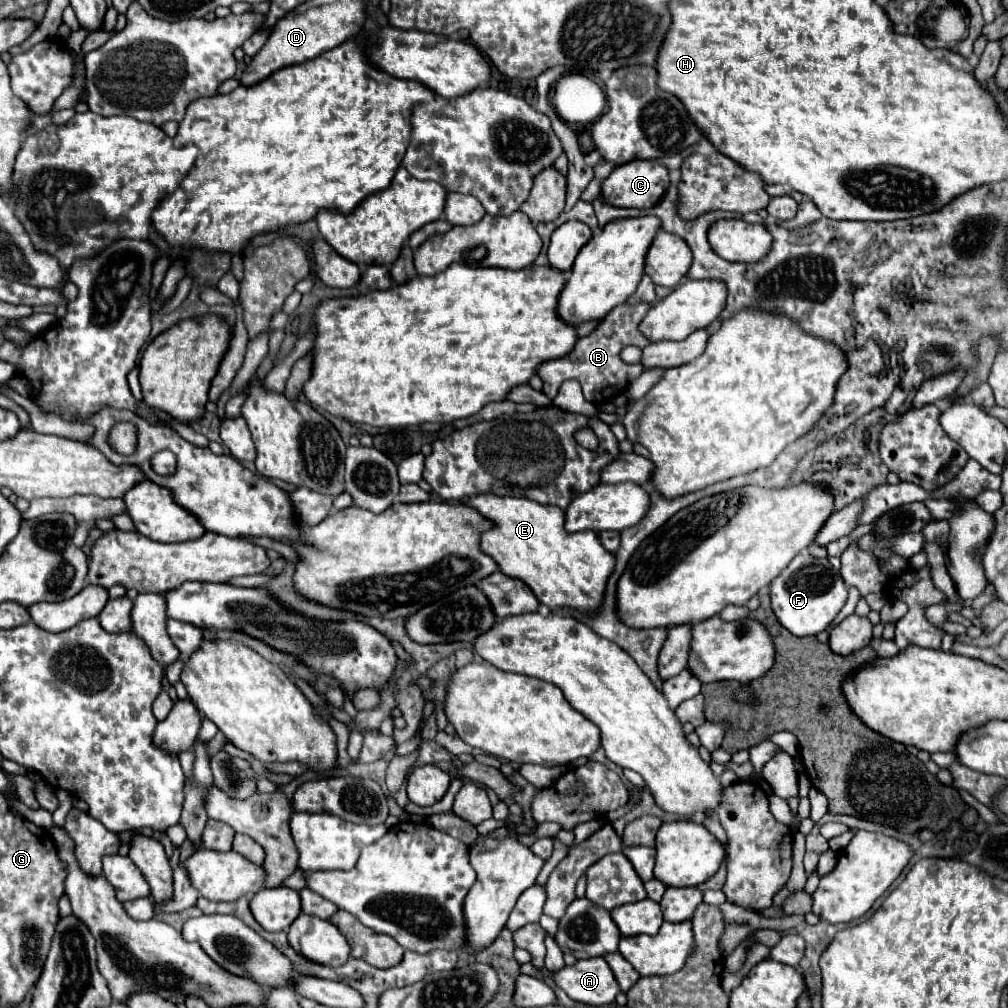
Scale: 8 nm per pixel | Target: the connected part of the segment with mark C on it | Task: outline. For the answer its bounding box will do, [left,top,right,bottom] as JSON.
[601,159,669,209]

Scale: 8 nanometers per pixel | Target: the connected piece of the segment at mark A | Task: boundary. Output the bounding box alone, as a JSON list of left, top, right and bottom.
[551,957,621,1005]

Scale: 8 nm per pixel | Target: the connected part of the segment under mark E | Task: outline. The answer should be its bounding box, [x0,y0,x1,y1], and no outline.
[467,493,615,617]

